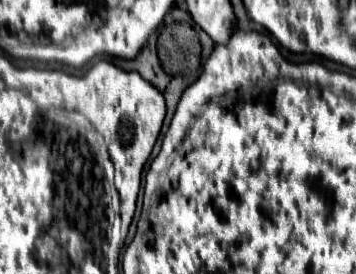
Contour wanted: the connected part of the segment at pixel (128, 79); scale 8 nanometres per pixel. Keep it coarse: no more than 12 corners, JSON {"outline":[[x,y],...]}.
{"outline":[[99,61],[63,73],[67,107],[105,137],[123,229],[161,133],[165,99]]}

